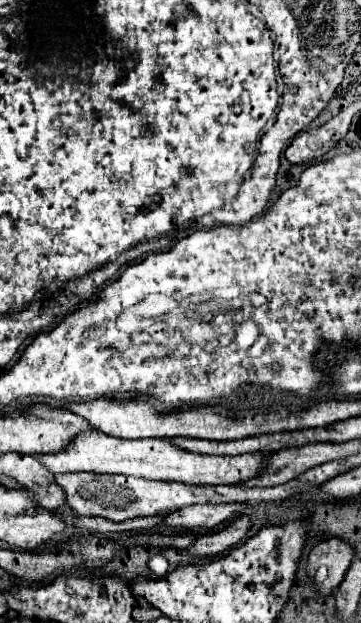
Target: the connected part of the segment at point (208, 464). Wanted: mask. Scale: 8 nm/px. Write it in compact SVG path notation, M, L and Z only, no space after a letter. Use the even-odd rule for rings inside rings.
M86 432L86 436L78 436L66 452L58 452L58 456L40 456L42 464L50 468L50 472L96 472L96 474L124 474L136 478L154 478L164 482L184 482L184 484L236 484L238 480L248 480L258 472L258 460L266 460L270 452L258 452L258 456L194 456L192 452L182 452L174 448L168 440L158 438L144 438L144 440L124 440L116 436L108 436L104 432Z

